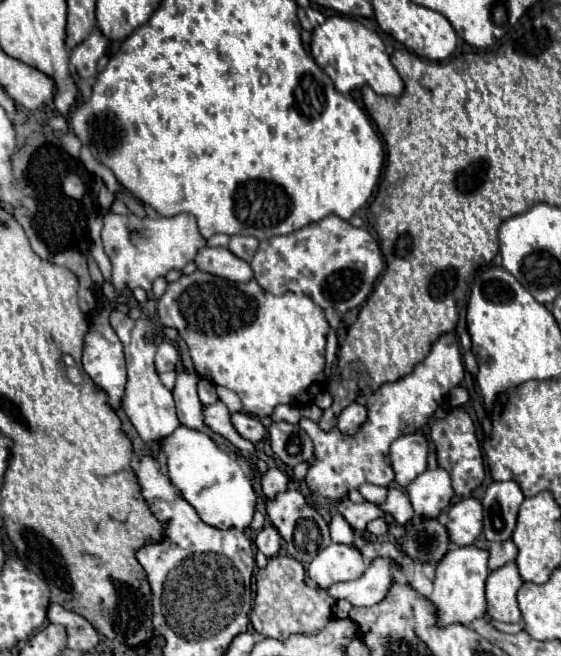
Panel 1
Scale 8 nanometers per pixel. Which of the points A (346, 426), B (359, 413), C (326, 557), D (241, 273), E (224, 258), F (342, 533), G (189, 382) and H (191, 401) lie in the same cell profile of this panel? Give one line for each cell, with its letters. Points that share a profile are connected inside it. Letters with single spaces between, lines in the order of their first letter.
A B
C
D E
F
G H

